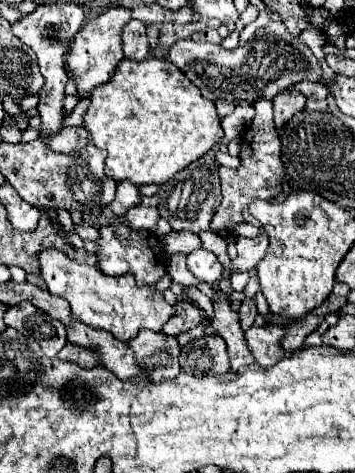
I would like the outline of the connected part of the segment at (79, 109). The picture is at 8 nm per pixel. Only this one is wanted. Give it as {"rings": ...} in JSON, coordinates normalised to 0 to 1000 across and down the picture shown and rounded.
{"rings":[[[237,207],[237,211],[225,211],[220,216],[220,224],[208,228],[208,237],[203,241],[192,241],[186,249],[180,249],[180,262],[186,266],[231,266],[231,237],[237,237],[237,228],[248,224],[248,207]]]}

